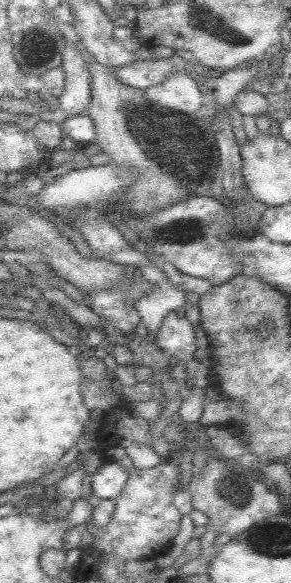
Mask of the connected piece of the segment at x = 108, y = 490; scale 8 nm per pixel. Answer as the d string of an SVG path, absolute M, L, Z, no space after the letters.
M104 458L103 464L92 473L93 498L116 499L128 479L128 474L128 470L120 462Z

